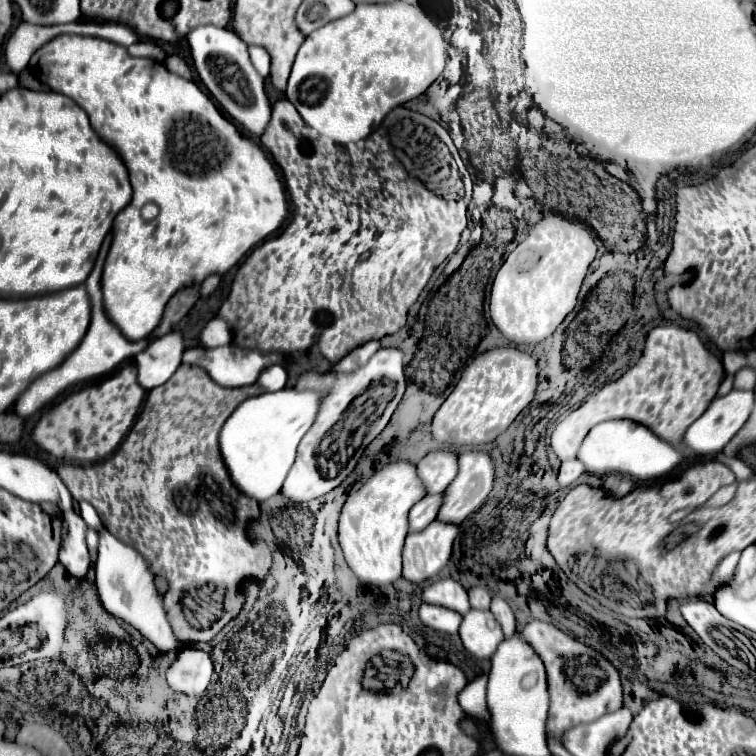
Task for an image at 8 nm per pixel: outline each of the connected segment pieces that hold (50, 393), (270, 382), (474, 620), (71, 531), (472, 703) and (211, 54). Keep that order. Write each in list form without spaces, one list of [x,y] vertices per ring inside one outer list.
[[[99,261],[89,279],[85,281],[85,287],[87,287],[87,293],[91,297],[91,325],[89,325],[89,331],[87,335],[83,337],[81,345],[53,371],[41,375],[37,381],[33,381],[23,393],[21,397],[17,399],[15,403],[15,413],[19,417],[29,417],[33,413],[37,413],[43,405],[51,403],[59,393],[63,393],[67,387],[75,385],[75,383],[81,383],[81,381],[87,381],[87,379],[95,379],[95,377],[101,377],[101,375],[107,375],[111,373],[115,367],[119,367],[123,361],[135,357],[139,351],[143,351],[147,347],[147,341],[129,341],[111,321],[109,317],[105,315],[105,309],[103,309],[103,295],[101,295],[101,269],[103,269],[103,263]]]
[[[279,365],[271,367],[269,371],[263,373],[263,377],[259,379],[259,385],[267,391],[277,391],[277,389],[283,389],[287,383],[287,371]]]
[[[469,609],[469,613],[463,615],[459,635],[465,649],[479,659],[489,659],[503,639],[501,625],[493,619],[493,613],[477,609]]]
[[[75,511],[67,513],[63,519],[59,561],[65,565],[67,573],[79,581],[87,577],[87,569],[89,569],[89,551],[85,543],[85,533],[87,533],[87,525],[83,517]]]
[[[481,675],[461,691],[459,705],[473,719],[489,723],[489,711],[485,705],[485,689],[487,689],[487,675]]]
[[[199,25],[187,33],[187,43],[193,59],[193,67],[203,81],[203,85],[209,89],[209,93],[219,101],[219,105],[237,121],[243,125],[249,135],[259,137],[263,135],[269,119],[271,119],[271,107],[265,95],[263,77],[253,69],[247,45],[229,29],[221,29],[215,25]]]

